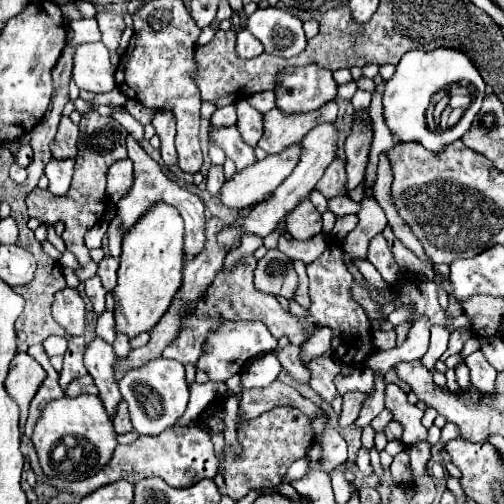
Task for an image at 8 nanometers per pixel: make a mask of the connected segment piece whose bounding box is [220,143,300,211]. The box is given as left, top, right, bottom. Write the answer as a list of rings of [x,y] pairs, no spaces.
[[[300,143],[288,147],[288,151],[282,151],[280,155],[268,155],[244,171],[236,171],[220,189],[222,205],[238,211],[268,197],[268,193],[292,173],[296,159],[300,159]]]

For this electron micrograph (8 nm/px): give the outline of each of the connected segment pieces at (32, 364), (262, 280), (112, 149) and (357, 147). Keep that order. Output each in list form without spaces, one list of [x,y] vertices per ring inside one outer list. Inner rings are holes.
[[[18,353],[12,359],[10,373],[6,377],[6,391],[20,407],[20,427],[22,429],[28,417],[28,405],[44,379],[46,379],[46,371],[28,353]]]
[[[270,249],[256,265],[254,285],[258,291],[292,299],[298,285],[292,259],[278,249]]]
[[[98,111],[84,113],[82,121],[80,121],[80,147],[78,147],[78,157],[76,157],[76,165],[74,165],[74,179],[72,179],[70,191],[66,191],[66,195],[60,197],[60,195],[48,193],[46,189],[36,187],[26,197],[30,217],[36,217],[46,223],[56,223],[56,221],[66,223],[62,239],[66,243],[66,249],[70,253],[74,253],[82,265],[82,269],[76,271],[80,281],[96,277],[96,271],[98,271],[98,265],[88,255],[84,235],[102,219],[102,213],[106,211],[106,191],[104,191],[106,189],[106,171],[114,161],[128,157],[126,155],[126,135],[128,135],[128,131],[116,119],[102,117]]]
[[[358,121],[352,125],[352,133],[348,135],[344,143],[346,151],[346,177],[348,177],[348,189],[356,187],[356,183],[364,181],[364,171],[368,165],[368,153],[374,137],[372,123]]]

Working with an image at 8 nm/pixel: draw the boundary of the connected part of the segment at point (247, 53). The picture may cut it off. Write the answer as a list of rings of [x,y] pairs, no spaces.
[[[242,29],[242,31],[238,31],[238,47],[236,47],[236,51],[238,51],[240,57],[252,59],[252,57],[258,57],[264,51],[264,47],[250,31]]]

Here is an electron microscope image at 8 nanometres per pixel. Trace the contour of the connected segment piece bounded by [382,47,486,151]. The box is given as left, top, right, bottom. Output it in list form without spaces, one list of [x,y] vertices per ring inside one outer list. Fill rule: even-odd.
[[[438,47],[432,51],[420,51],[420,49],[412,49],[408,53],[402,55],[396,73],[390,81],[386,81],[386,89],[384,89],[384,121],[388,123],[392,135],[396,141],[406,143],[406,141],[416,141],[422,143],[424,147],[428,147],[430,151],[442,151],[448,143],[460,139],[472,125],[474,115],[480,109],[480,95],[484,93],[484,79],[480,77],[476,65],[472,63],[472,59],[460,51],[460,49],[450,49],[450,47]],[[452,83],[472,83],[472,87],[476,87],[476,99],[472,99],[472,107],[468,107],[468,111],[464,111],[460,123],[456,123],[456,127],[448,129],[448,131],[440,131],[440,133],[432,133],[426,125],[426,109],[428,103],[432,99],[432,95]]]

